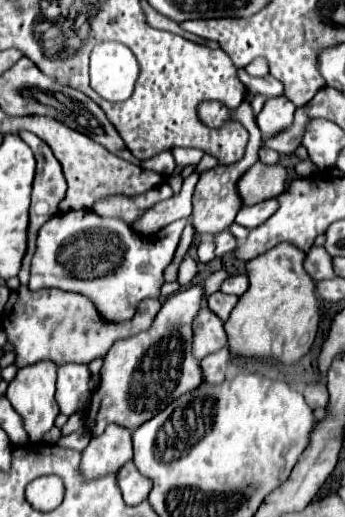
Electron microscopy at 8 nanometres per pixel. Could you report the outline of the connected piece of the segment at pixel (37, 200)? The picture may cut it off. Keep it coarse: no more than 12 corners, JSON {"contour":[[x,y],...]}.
{"contour":[[32,132],[18,136],[36,156],[28,248],[58,212],[66,180],[52,150]]}

